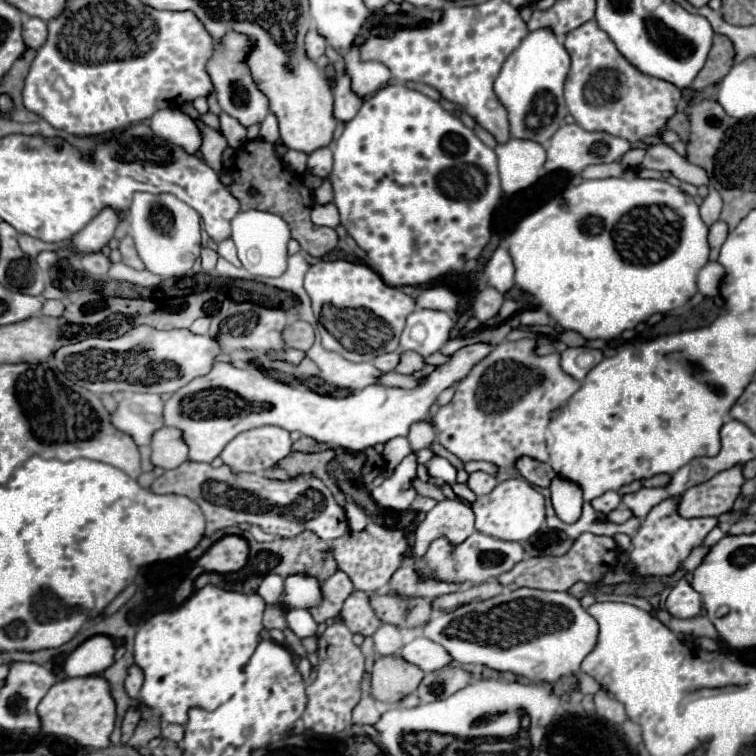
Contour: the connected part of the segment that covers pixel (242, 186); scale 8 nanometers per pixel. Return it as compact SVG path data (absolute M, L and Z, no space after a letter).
M256 138L248 144L242 144L236 150L234 164L232 164L234 182L230 186L230 192L240 202L240 210L248 210L252 206L262 212L278 214L290 226L292 238L300 244L300 248L314 258L322 258L326 252L330 252L338 244L338 236L334 228L314 226L310 222L310 210L314 206L312 190L304 188L296 176L298 174L292 174L290 168L282 160L276 158L272 144Z

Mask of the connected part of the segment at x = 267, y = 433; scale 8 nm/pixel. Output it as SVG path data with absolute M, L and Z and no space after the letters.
M260 426L238 434L226 444L220 458L232 472L264 472L288 456L290 434L278 426Z

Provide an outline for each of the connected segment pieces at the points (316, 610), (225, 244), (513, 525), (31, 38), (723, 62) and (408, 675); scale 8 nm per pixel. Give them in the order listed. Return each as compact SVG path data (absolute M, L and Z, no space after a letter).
M336 572L322 584L322 602L320 606L310 608L310 614L316 622L326 622L330 618L338 618L344 600L354 592L354 584L344 572Z
M232 238L220 242L220 246L218 246L218 254L220 254L222 258L226 258L228 262L232 262L234 266L240 266L240 260L238 260L238 254L236 254L236 246L234 246Z
M514 478L500 482L490 494L480 496L472 510L476 514L476 530L500 540L524 542L536 534L544 522L544 496L528 482L514 482Z
M28 18L24 22L24 28L22 28L22 36L24 36L24 42L28 48L40 48L46 40L46 34L48 34L48 26L44 20L40 18Z
M716 34L708 60L706 60L704 68L698 72L696 80L692 82L692 88L704 90L708 84L716 84L718 80L722 80L728 74L728 70L732 68L732 62L734 62L732 42L726 36Z
M384 656L384 658L376 660L374 670L372 670L372 696L380 702L396 704L404 696L414 694L422 680L424 680L424 672L420 668L416 668L414 664L408 664L406 660L398 658L398 656Z

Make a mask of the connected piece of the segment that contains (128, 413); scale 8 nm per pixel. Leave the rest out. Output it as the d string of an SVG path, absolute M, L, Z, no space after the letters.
M130 394L118 402L118 408L110 414L110 422L130 434L138 446L150 444L152 432L164 426L162 398L150 394Z

